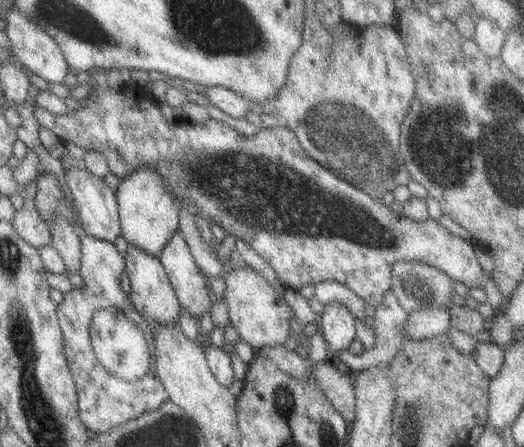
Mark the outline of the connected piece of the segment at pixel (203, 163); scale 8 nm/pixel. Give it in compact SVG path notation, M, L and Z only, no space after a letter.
M98 85L92 87L88 96L82 100L82 104L74 110L69 110L65 115L53 115L45 109L41 109L34 104L33 110L36 120L39 122L41 128L48 129L54 133L59 141L63 143L71 143L81 147L81 149L97 151L107 161L109 172L117 176L119 180L125 180L141 170L141 168L149 168L149 170L157 170L157 174L161 176L161 180L165 182L165 188L169 190L169 194L173 194L173 198L181 202L181 206L185 206L191 216L198 218L201 217L207 222L219 225L224 229L226 234L232 235L235 239L242 239L249 247L265 259L267 263L275 271L277 279L289 293L299 291L305 285L315 286L317 283L325 281L333 281L339 283L341 286L346 286L349 290L356 293L367 305L376 305L383 299L383 296L390 291L390 278L393 265L397 261L421 261L421 263L437 268L442 273L447 274L451 280L463 283L467 288L480 288L481 283L485 281L485 271L477 262L477 253L475 253L476 245L467 241L465 238L459 237L457 234L449 233L449 230L441 225L437 220L427 220L425 222L415 222L405 218L401 215L397 206L386 207L382 199L373 198L369 194L357 189L351 183L337 177L332 171L325 169L325 167L315 162L298 143L298 138L294 133L285 128L284 126L277 126L271 129L259 128L257 135L245 136L244 132L239 133L237 130L232 129L225 122L220 122L209 118L201 125L172 125L165 120L161 110L157 109L157 105L153 103L153 111L149 111L149 101L145 103L145 93L139 93L137 89L127 89L127 93L121 93L115 90L110 90L104 86Z

